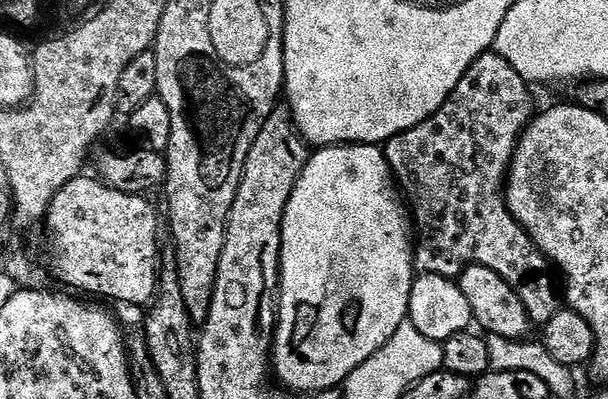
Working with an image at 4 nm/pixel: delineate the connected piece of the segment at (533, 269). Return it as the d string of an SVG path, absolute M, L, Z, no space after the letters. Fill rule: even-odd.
M494 51L486 52L458 79L458 87L450 91L434 115L394 135L382 148L410 206L418 238L415 272L456 279L468 265L490 267L518 295L533 326L542 327L562 307L561 294L556 294L557 274L544 252L516 222L506 200L506 178L516 143L534 116L528 89L529 82L506 59Z

